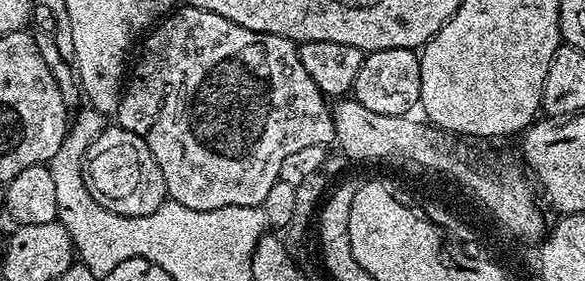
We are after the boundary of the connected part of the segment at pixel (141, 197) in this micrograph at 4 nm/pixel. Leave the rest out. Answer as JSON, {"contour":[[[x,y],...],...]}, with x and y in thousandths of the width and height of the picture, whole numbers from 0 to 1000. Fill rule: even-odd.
{"contour":[[[200,445],[183,448],[168,477],[161,512],[149,523],[140,573],[140,641],[147,648],[150,687],[157,687],[178,744],[212,772],[267,758],[267,744],[287,708],[280,616],[274,616],[274,587],[267,587],[267,559],[260,559],[253,516],[246,516],[232,473]]]}

